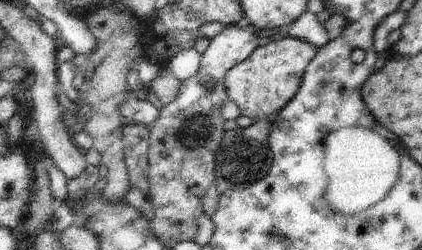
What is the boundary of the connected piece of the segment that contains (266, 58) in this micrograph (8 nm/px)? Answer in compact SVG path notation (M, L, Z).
M289 36L269 42L227 74L230 99L250 118L275 118L296 98L303 86L308 67L320 52L319 46L300 37Z

